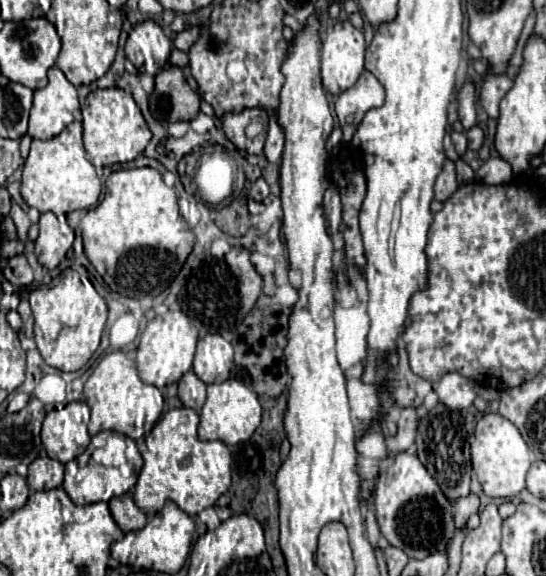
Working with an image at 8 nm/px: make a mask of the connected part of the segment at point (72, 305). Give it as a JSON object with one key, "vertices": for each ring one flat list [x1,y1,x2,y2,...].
{"vertices":[[72,269,62,271,60,279,54,281,52,285,44,285,40,289,30,291,28,301,30,301,32,313,34,313,34,339,36,339,38,351,44,357,44,361,48,365,60,369,60,371,78,371,78,369,82,369,100,345,100,335,102,335,102,329,106,325,106,317,108,317,106,301,96,293,96,289,92,285,84,285,80,281,78,273,72,271]]}

